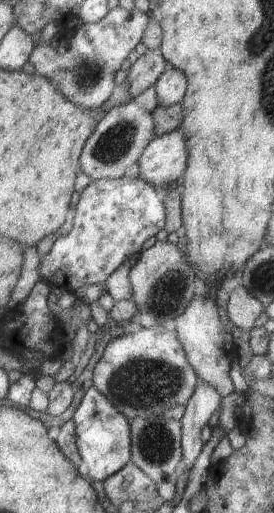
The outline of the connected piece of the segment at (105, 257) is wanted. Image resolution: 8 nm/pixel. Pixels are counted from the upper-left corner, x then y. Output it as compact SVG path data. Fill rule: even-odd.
M122 176L121 178L112 178L112 179L101 179L101 180L92 180L90 185L80 193L80 197L78 202L75 205L76 210L74 211L73 218L71 224L69 224L68 229L59 234L54 242L54 245L51 247L50 253L46 255L46 257L41 258L41 263L39 265L40 270L40 279L47 281L52 287L59 287L62 291L71 290L74 291L84 285L96 285L96 283L104 284L106 279L130 257L130 255L134 255L135 253L140 253L142 249L142 243L146 241L148 238L152 237L160 231L160 229L164 229L166 225L166 214L165 214L165 205L162 198L162 193L158 191L153 185L146 183L143 179L132 177Z

